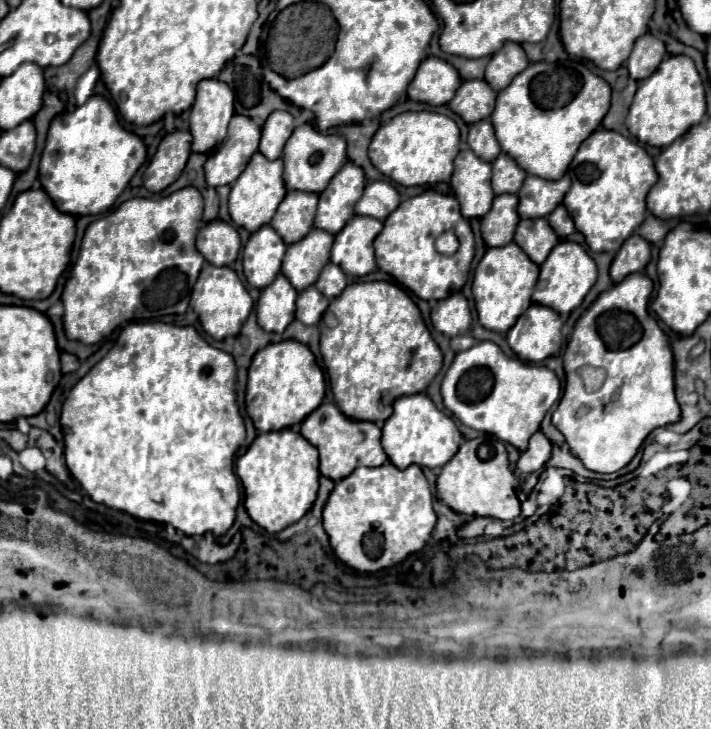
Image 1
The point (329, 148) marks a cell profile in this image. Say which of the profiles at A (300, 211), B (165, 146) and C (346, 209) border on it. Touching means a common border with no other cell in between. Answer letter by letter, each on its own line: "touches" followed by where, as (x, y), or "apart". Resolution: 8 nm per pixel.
A: touches (303, 190)
B: apart
C: touches (332, 176)

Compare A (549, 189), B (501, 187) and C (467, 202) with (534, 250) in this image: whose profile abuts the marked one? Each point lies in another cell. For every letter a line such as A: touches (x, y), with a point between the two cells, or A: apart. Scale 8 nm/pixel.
A: touches (533, 218)
B: apart
C: apart

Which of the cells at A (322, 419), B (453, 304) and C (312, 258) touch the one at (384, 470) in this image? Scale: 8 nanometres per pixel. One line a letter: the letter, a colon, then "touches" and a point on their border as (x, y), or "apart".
A: touches (360, 466)
B: apart
C: apart

